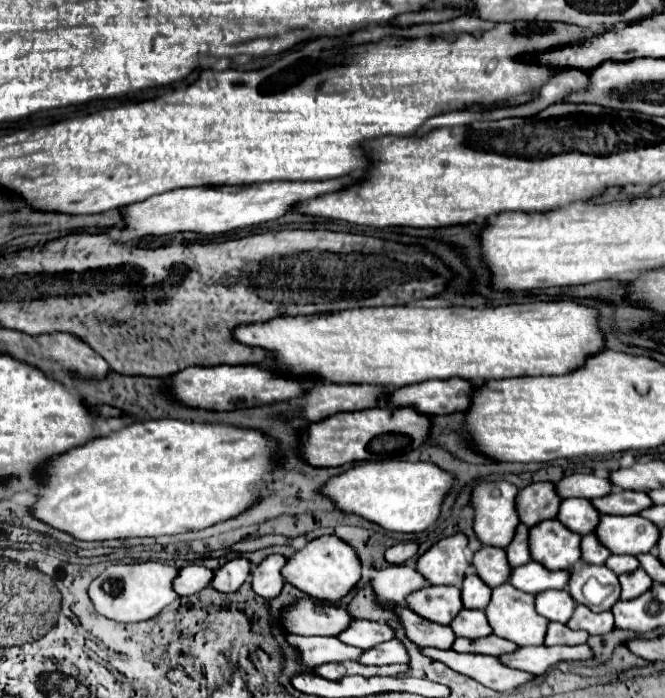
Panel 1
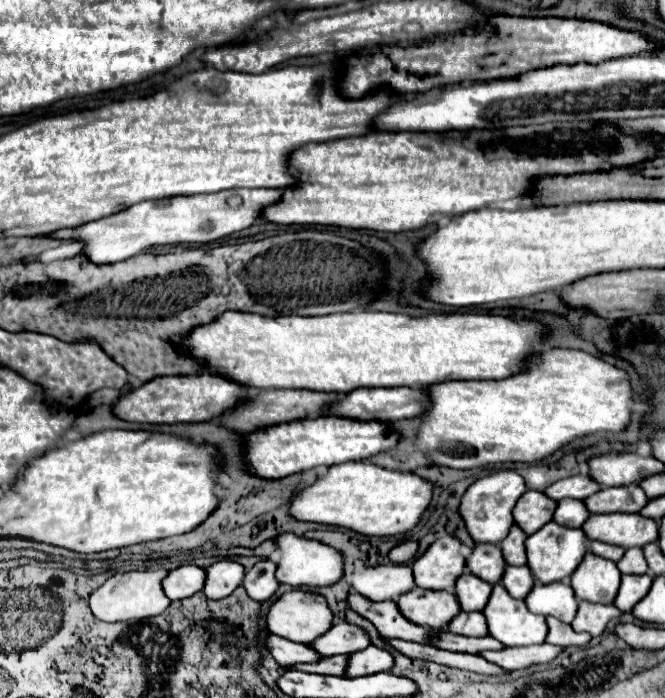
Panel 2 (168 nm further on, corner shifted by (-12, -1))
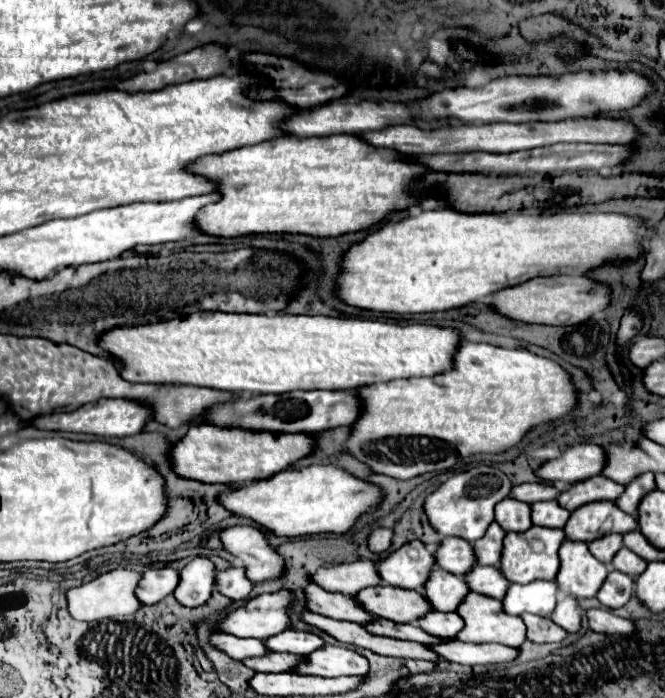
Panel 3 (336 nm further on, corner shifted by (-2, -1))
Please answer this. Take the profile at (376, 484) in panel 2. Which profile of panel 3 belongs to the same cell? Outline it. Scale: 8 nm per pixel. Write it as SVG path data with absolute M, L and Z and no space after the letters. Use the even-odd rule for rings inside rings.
M338 466L286 468L270 478L238 484L232 492L222 492L218 502L234 516L248 518L274 536L298 538L306 534L344 534L360 514L372 512L380 502L380 488L368 484Z

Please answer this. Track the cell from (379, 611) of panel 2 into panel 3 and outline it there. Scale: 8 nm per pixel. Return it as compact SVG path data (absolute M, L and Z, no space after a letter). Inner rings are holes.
M306 582L306 610L334 618L334 620L348 620L356 624L366 624L366 620L372 620L368 612L350 596L326 592L314 582Z

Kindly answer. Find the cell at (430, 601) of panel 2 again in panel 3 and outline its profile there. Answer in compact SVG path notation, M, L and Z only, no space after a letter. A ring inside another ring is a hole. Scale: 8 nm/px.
M388 584L364 588L354 596L354 600L372 616L392 622L410 622L414 626L418 624L418 618L430 610L430 604L426 604L420 592L394 588Z

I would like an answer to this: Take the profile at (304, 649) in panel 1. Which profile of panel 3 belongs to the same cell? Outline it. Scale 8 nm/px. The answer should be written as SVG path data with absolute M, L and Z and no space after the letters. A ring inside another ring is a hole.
M216 632L210 636L210 646L226 652L234 660L244 660L248 656L264 656L268 650L256 638L238 638L230 634Z

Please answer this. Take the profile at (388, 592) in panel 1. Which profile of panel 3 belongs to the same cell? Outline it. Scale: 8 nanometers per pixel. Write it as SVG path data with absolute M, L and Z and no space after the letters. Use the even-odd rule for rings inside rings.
M356 560L336 566L320 566L310 572L312 582L322 586L330 592L340 592L344 596L354 596L362 588L376 586L382 580L378 580L378 574L374 572L374 562L370 560Z

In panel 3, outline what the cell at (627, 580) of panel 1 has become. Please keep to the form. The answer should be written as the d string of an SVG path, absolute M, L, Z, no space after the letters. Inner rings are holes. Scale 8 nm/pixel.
M614 570L614 572L610 572L608 578L604 580L604 584L602 584L602 588L598 590L596 598L598 598L606 608L614 610L614 608L622 608L622 606L630 600L632 592L634 592L634 582L632 582L632 578L626 576L626 574L622 574L622 572L618 572L618 570Z

